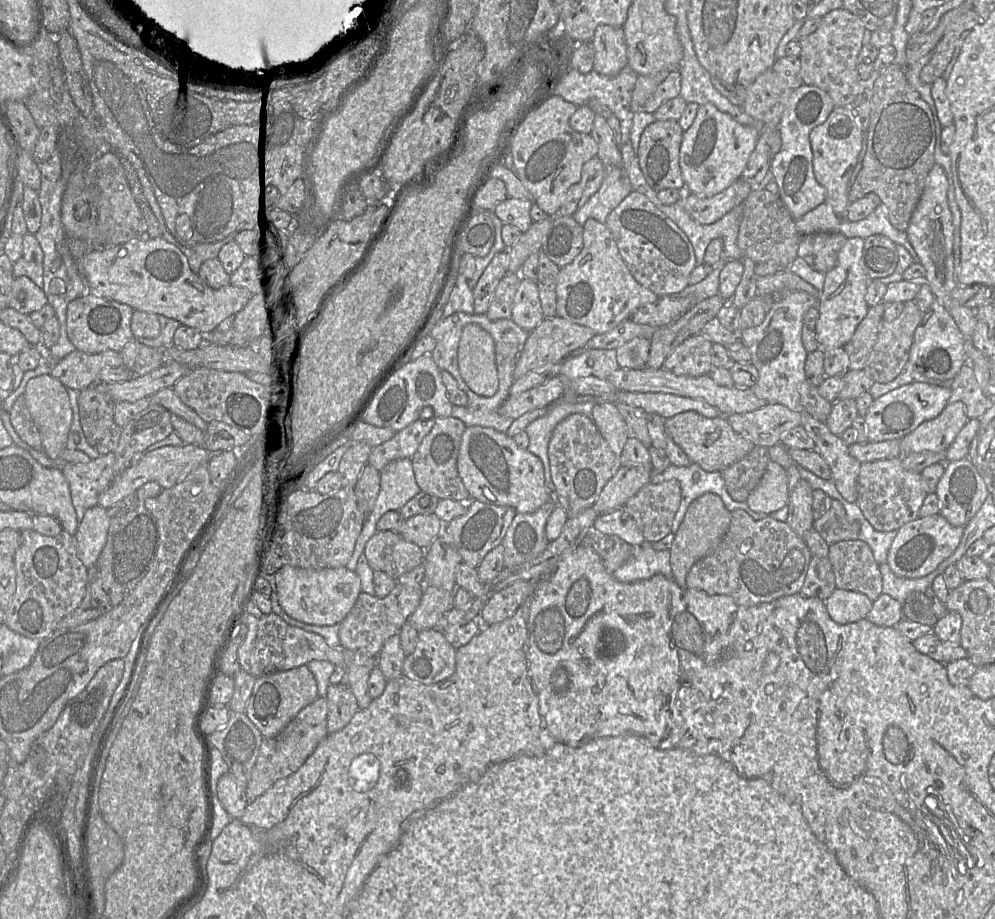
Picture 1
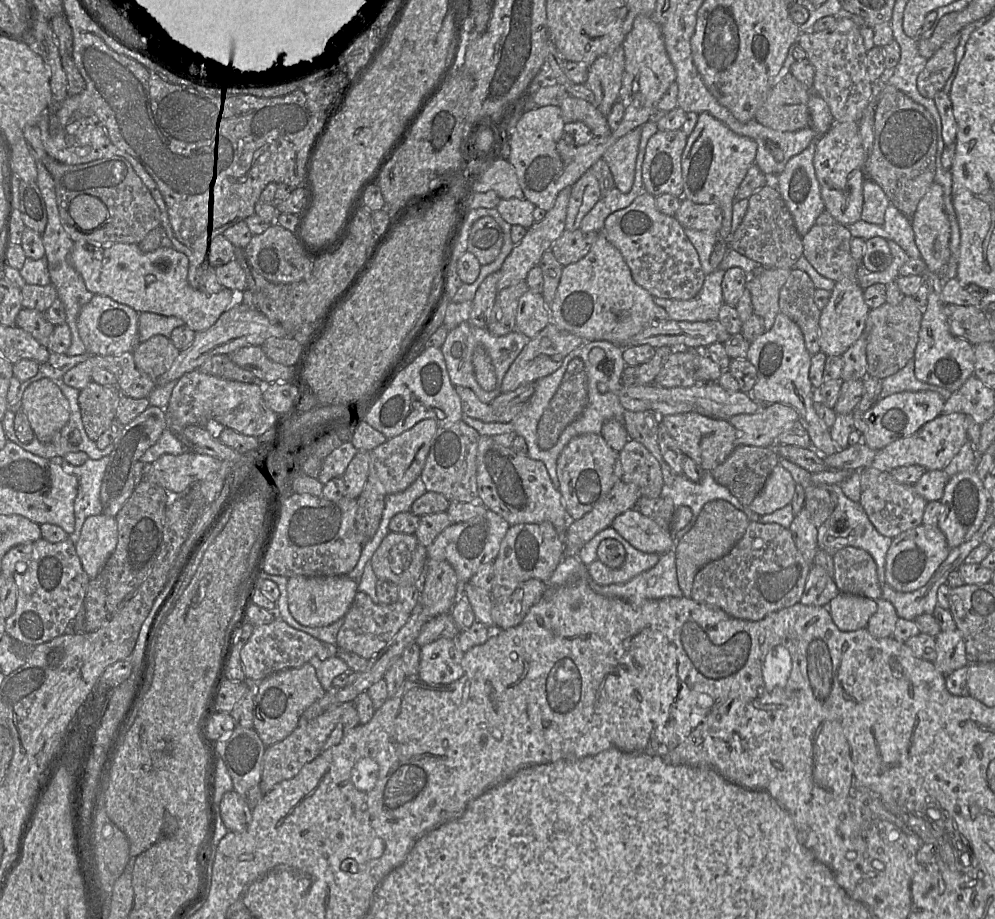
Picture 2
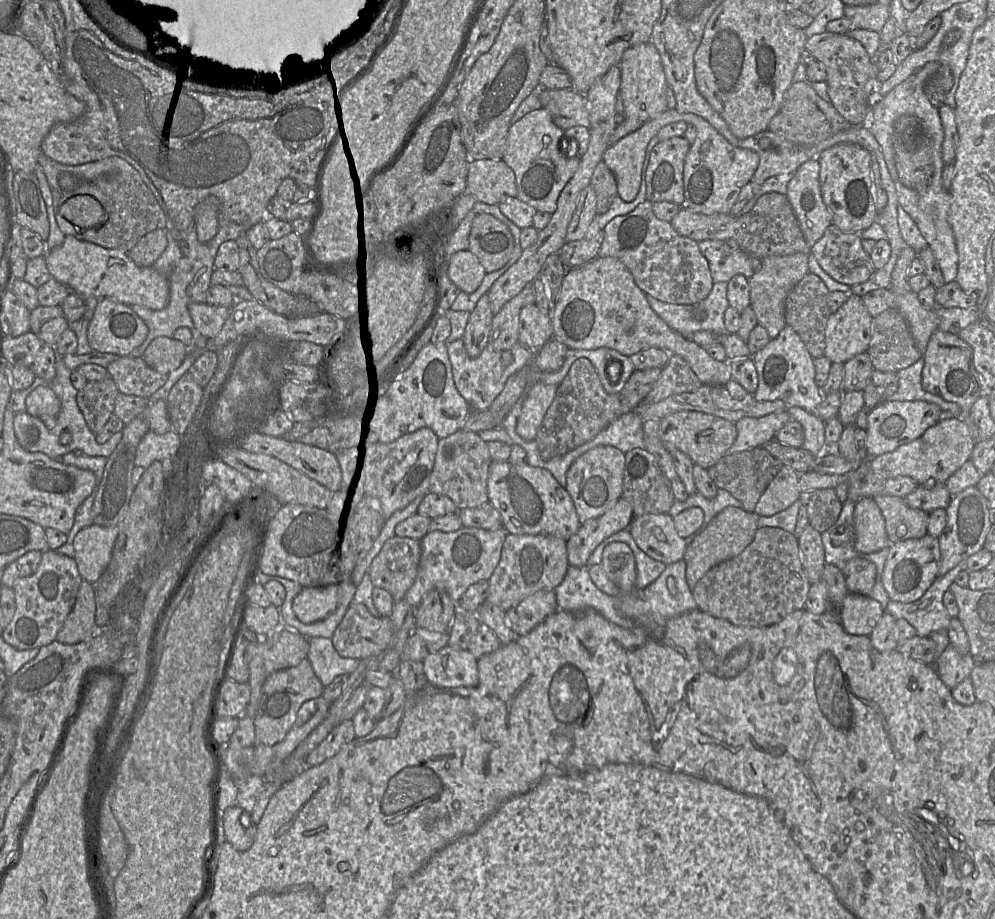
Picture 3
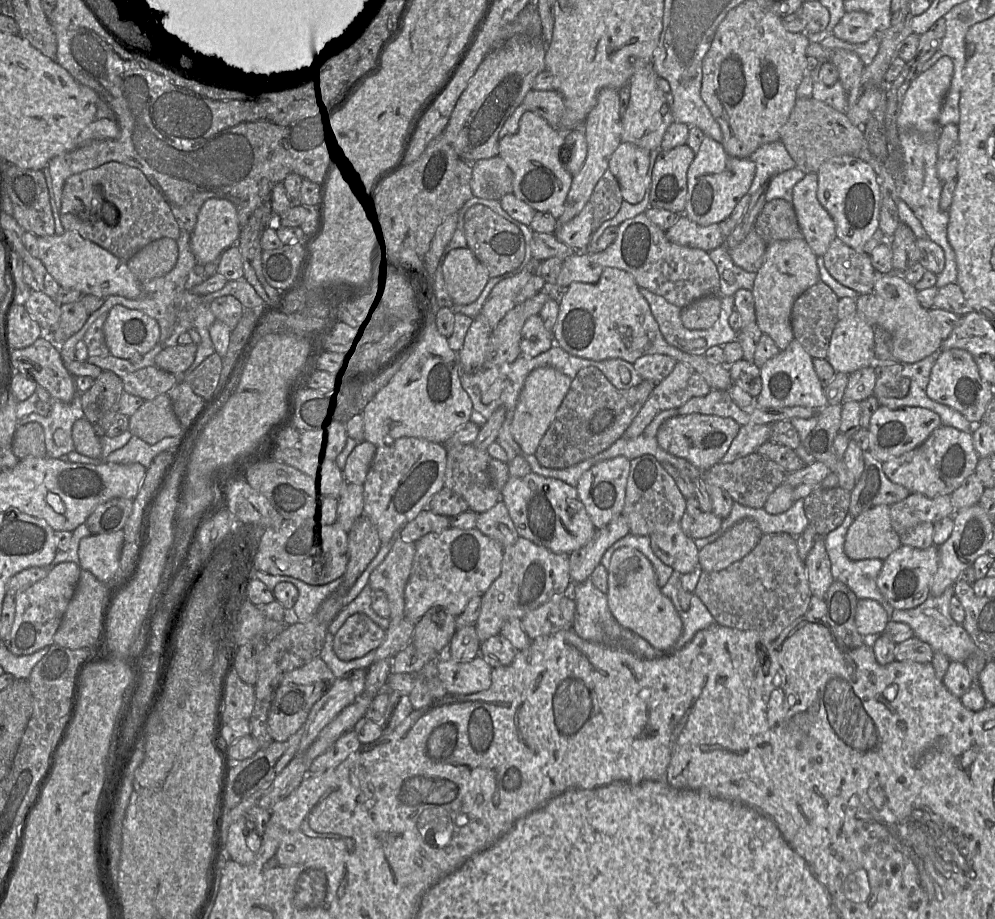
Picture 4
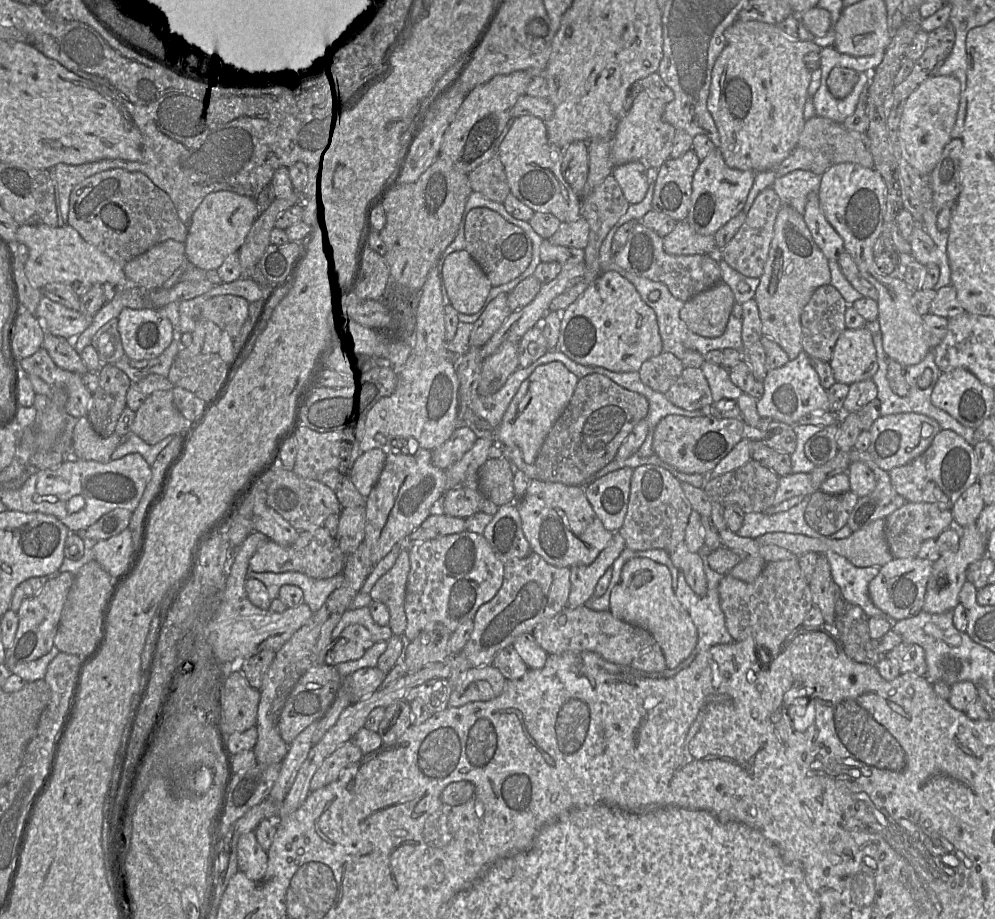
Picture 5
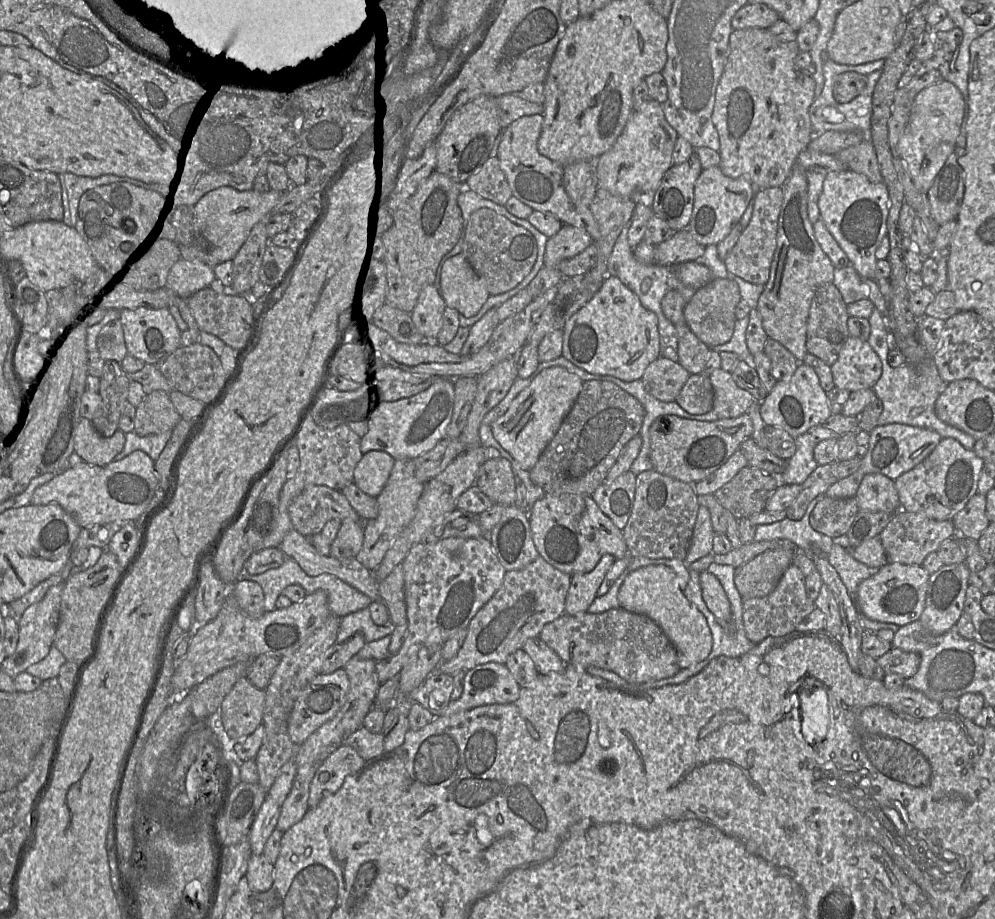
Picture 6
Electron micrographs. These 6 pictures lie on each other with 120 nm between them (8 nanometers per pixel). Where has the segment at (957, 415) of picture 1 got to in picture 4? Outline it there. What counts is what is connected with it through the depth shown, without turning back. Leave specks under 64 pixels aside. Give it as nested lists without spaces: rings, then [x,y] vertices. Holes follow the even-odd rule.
[[[941,425],[914,449],[882,463],[887,477],[904,486],[911,493],[920,493],[929,498],[951,495],[964,480],[975,473],[979,456],[974,448],[972,433],[951,426]]]

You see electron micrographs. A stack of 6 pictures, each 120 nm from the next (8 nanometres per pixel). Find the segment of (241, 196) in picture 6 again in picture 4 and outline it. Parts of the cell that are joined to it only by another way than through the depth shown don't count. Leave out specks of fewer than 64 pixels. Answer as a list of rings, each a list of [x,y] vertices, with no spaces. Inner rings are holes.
[[[208,198],[201,206],[196,225],[190,233],[190,248],[195,256],[196,264],[205,265],[220,258],[222,253],[233,246],[238,245],[238,240],[243,227],[241,227],[237,208],[227,198]]]

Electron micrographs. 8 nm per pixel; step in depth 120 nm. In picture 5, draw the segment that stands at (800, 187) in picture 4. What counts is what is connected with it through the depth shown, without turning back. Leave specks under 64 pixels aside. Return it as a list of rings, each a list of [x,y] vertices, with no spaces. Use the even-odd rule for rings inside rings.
[[[812,192],[807,196],[803,218],[815,243],[826,258],[837,260],[845,251],[844,242],[821,210],[818,193]]]

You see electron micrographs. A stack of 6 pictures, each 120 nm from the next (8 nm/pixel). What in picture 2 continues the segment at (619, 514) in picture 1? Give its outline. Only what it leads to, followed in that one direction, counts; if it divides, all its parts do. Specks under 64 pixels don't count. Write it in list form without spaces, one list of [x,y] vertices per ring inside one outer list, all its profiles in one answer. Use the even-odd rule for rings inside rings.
[[[636,508],[617,516],[611,527],[634,548],[642,552],[663,554],[673,550],[675,546],[669,529],[663,529]]]

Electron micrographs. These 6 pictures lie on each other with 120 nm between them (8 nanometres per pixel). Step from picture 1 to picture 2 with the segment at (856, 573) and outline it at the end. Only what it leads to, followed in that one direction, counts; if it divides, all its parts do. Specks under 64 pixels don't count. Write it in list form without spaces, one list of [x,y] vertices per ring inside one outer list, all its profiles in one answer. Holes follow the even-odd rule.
[[[847,546],[838,550],[832,558],[833,579],[841,593],[864,596],[875,601],[882,597],[876,563],[866,550]]]

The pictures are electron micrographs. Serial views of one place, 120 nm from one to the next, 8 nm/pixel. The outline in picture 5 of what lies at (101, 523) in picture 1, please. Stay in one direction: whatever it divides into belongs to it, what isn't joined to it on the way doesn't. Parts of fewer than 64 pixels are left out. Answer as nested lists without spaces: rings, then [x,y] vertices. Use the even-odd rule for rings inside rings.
[[[127,528],[120,534],[97,541],[93,547],[94,560],[112,577],[121,574],[133,550],[132,535]]]

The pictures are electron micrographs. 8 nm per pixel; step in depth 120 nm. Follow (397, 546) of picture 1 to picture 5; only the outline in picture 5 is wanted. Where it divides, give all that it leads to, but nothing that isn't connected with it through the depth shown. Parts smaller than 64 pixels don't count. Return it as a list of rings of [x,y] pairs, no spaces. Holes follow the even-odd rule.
[[[409,544],[403,546],[393,567],[381,576],[370,591],[373,601],[385,603],[390,611],[393,635],[403,636],[407,627],[406,586],[410,572]]]

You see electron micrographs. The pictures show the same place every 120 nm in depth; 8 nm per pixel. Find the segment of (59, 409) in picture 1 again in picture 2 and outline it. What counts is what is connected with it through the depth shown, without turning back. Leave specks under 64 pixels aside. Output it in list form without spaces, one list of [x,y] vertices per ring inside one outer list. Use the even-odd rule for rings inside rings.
[[[42,378],[27,387],[22,397],[22,410],[36,438],[43,443],[51,443],[55,433],[59,432],[70,418],[68,400],[56,382],[49,378]]]

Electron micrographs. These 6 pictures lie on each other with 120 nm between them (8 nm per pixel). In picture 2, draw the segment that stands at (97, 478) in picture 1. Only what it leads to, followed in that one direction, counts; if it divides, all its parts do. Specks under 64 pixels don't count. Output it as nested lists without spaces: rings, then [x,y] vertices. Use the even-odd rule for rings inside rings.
[[[109,455],[98,460],[88,459],[80,466],[73,466],[65,460],[60,465],[64,472],[75,475],[79,482],[74,501],[75,528],[73,533],[69,535],[75,549],[84,521],[89,516],[103,513],[100,489],[108,463]]]

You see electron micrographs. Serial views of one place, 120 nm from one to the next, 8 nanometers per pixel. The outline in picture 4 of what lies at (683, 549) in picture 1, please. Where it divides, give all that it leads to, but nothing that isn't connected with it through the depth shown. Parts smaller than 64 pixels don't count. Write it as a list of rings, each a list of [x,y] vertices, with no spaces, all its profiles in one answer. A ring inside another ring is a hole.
[[[744,518],[699,550],[698,566],[703,572],[723,570],[748,555],[762,535],[754,520]]]

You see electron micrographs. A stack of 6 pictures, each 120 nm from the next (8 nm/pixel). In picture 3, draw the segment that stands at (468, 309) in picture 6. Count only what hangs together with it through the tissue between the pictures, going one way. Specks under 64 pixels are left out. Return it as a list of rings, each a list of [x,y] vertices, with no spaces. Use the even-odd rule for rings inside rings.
[[[469,250],[454,253],[448,261],[448,277],[465,293],[473,293],[480,286],[486,272]]]

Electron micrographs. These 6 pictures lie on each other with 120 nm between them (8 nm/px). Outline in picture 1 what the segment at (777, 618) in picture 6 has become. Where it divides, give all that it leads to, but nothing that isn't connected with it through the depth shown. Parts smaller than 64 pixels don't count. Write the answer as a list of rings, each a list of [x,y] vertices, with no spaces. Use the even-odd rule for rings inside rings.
[[[735,509],[731,522],[719,545],[707,556],[697,561],[687,574],[687,588],[698,589],[709,595],[728,595],[741,606],[756,606],[775,601],[784,596],[799,594],[806,577],[812,555],[804,540],[787,524],[769,515],[755,520],[746,511]]]

